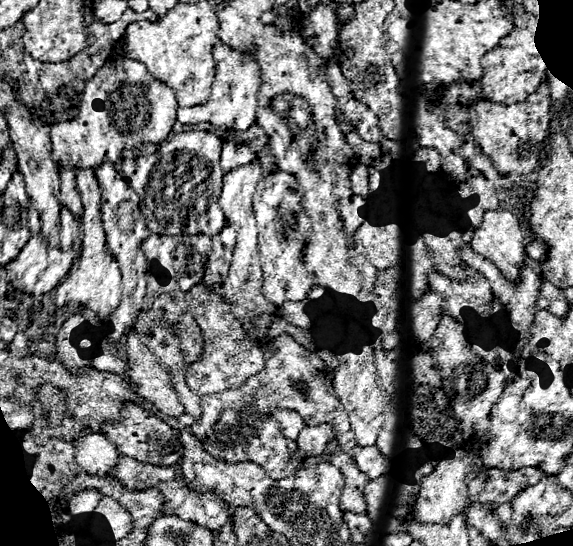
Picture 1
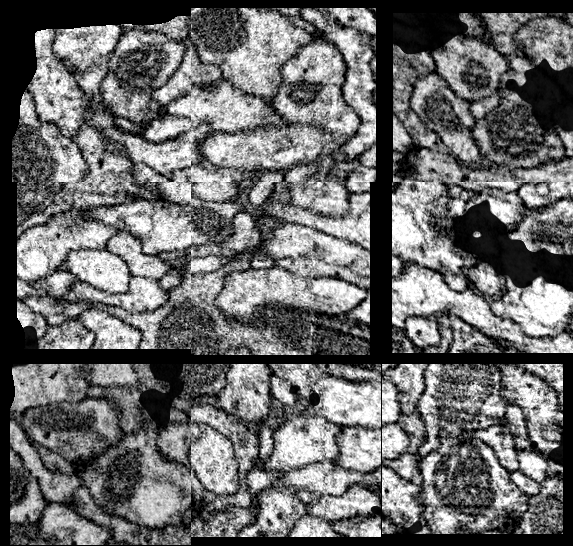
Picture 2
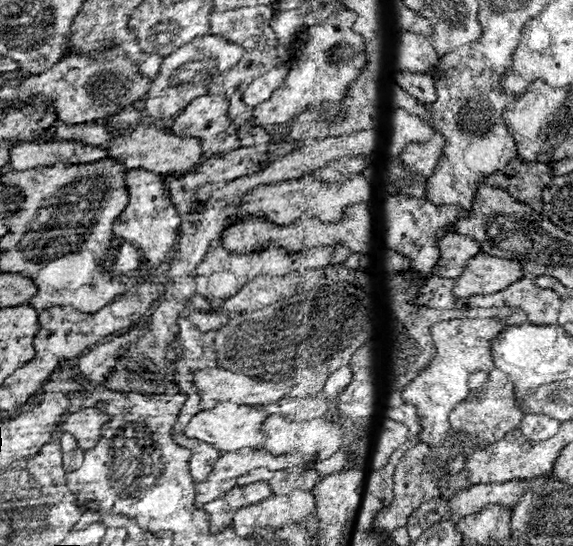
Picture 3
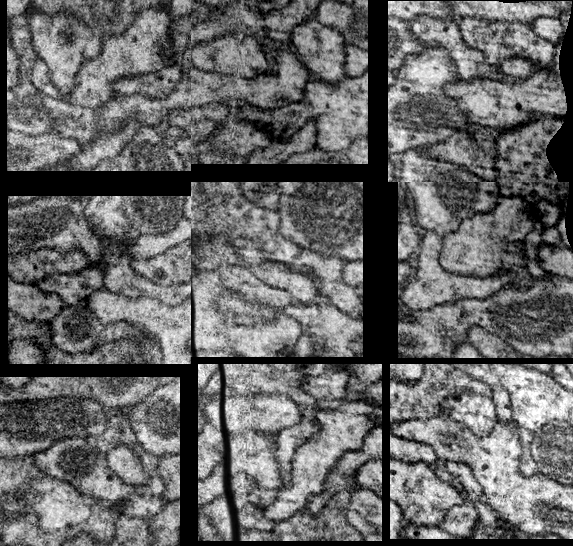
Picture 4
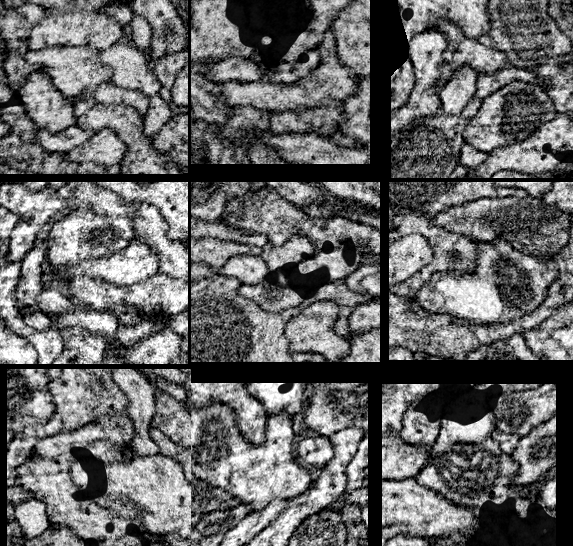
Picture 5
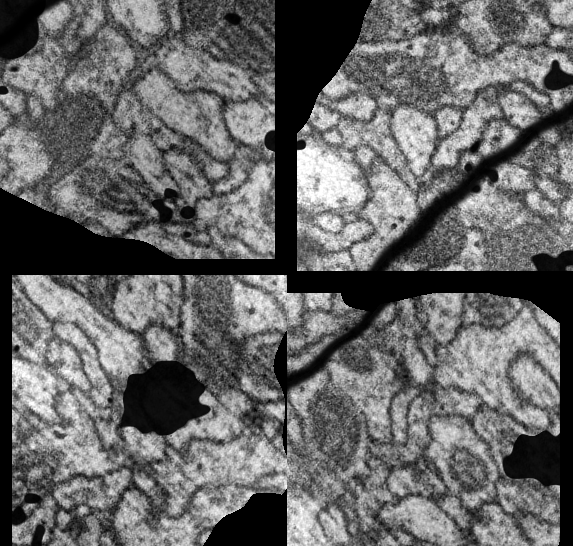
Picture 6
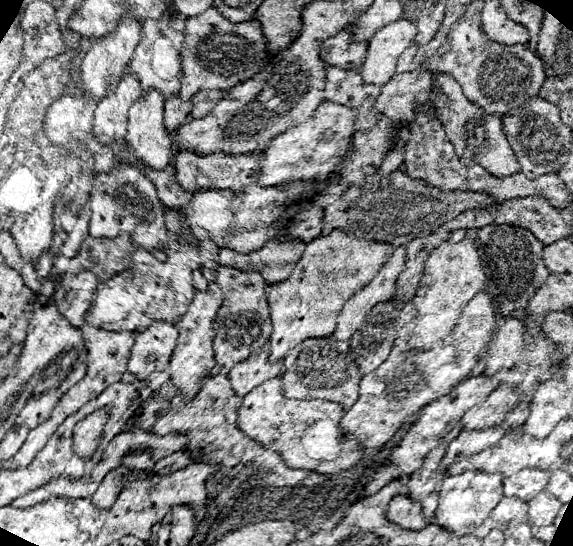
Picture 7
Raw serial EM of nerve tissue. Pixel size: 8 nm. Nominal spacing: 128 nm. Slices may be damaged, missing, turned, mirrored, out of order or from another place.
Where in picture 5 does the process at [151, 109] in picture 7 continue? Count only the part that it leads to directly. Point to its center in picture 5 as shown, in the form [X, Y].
[83, 28]

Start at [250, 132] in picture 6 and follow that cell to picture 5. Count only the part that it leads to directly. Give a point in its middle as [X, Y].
[74, 70]

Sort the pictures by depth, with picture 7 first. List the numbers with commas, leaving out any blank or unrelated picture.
7, 1, 4, 5, 2, 3, 6

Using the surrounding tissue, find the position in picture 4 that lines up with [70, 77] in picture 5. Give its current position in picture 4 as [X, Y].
[268, 447]

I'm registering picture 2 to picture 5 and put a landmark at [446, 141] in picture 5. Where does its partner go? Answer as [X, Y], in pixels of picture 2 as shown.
[542, 514]

